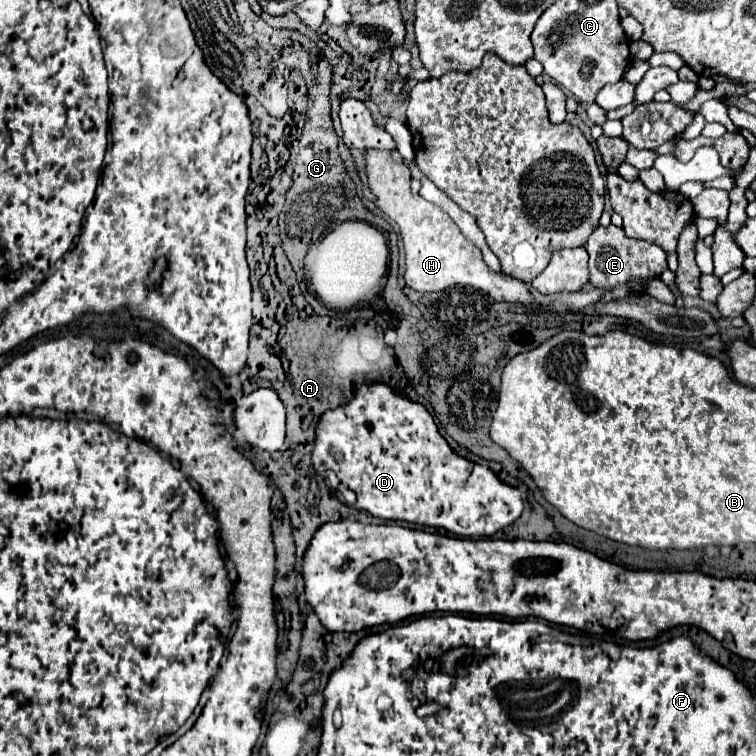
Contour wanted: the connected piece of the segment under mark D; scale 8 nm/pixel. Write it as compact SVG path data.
M382 382L364 384L348 406L328 410L322 416L316 428L312 462L316 472L336 472L336 476L356 492L356 508L382 520L404 520L444 528L456 536L492 536L500 528L512 524L524 510L522 496L516 488L502 484L486 466L456 456L440 436L434 418L426 408Z

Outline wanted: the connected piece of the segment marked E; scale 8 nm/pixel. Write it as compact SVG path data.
M598 226L588 242L586 242L586 250L588 250L588 264L590 264L590 284L594 288L612 288L602 300L618 300L624 298L626 294L642 294L642 282L648 278L654 278L656 274L660 276L668 266L666 266L666 252L646 240L634 240L628 238L624 234L622 228L616 226L608 226L602 228Z

